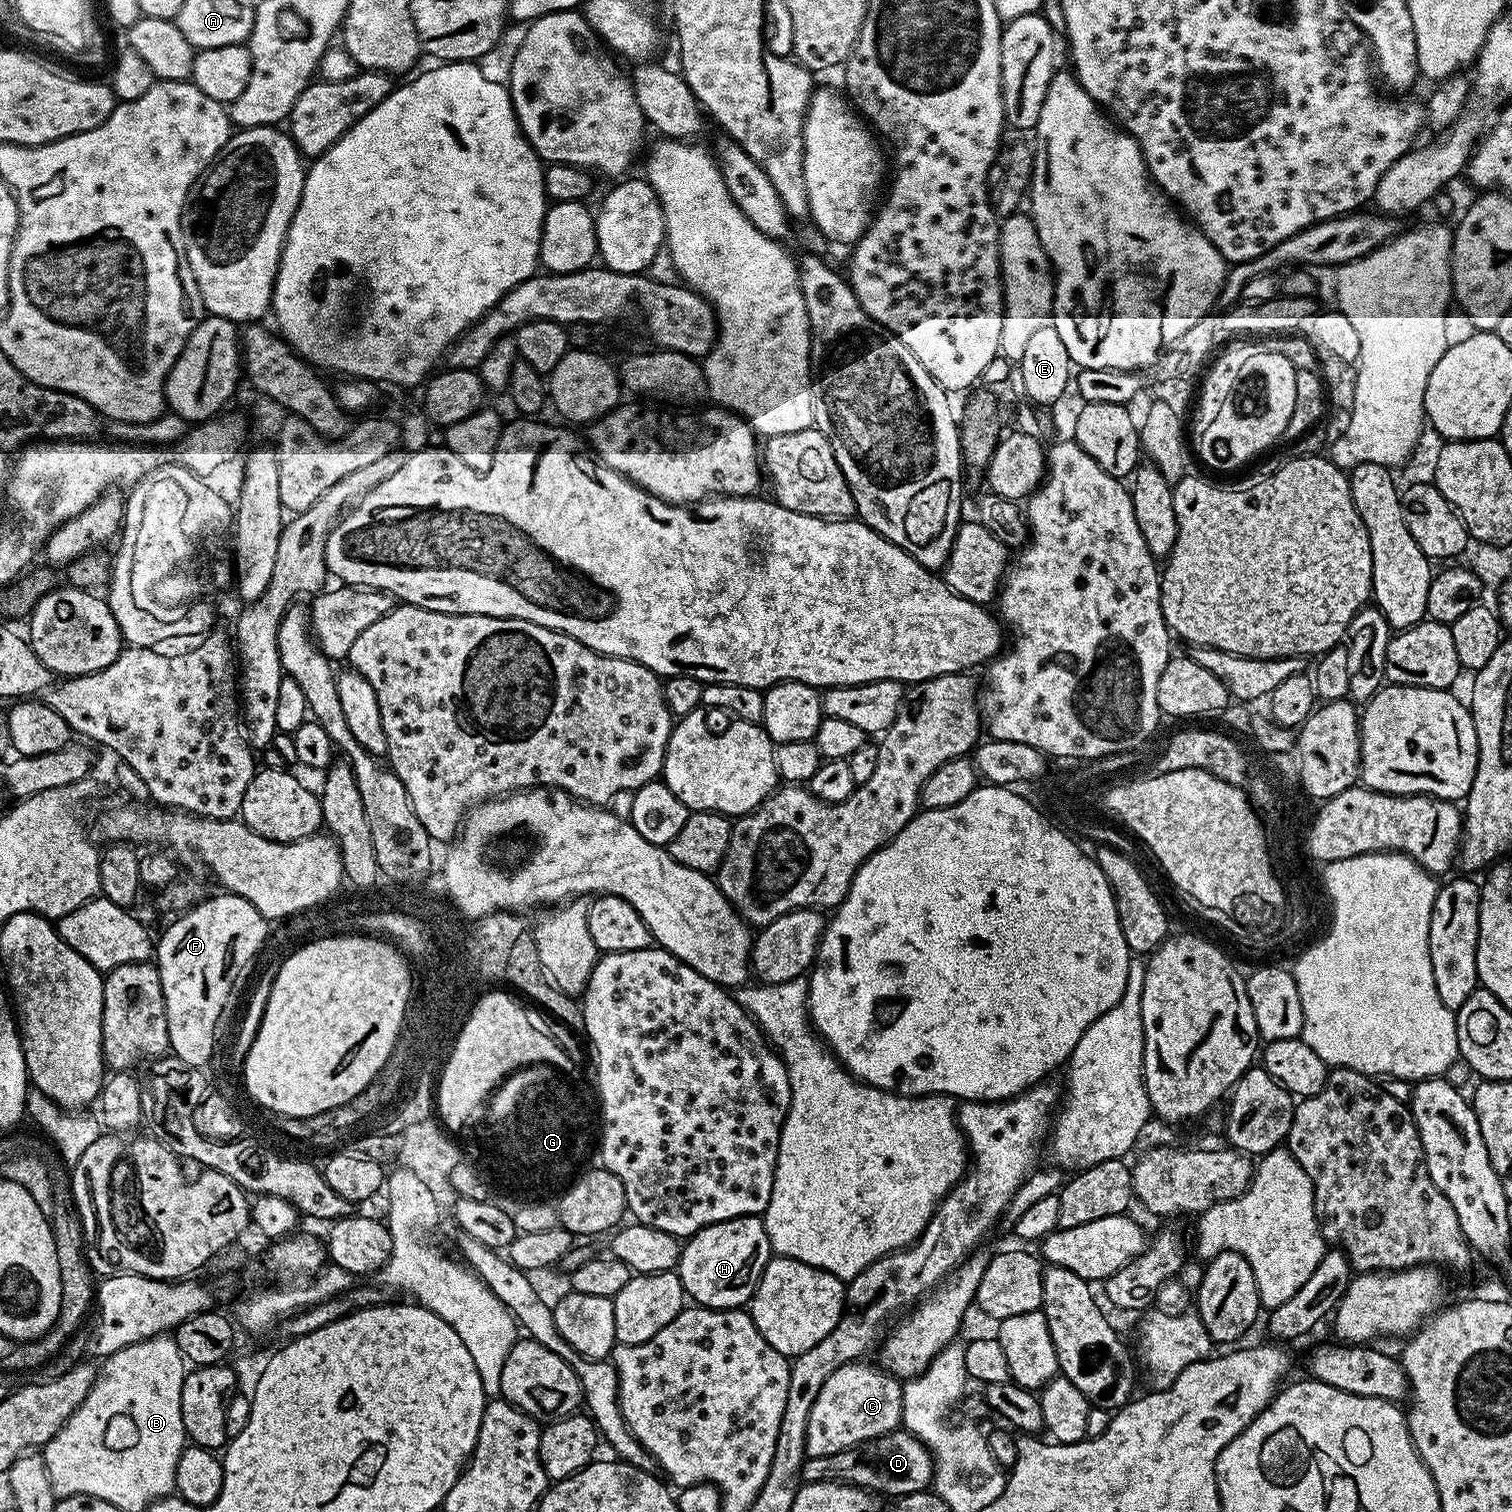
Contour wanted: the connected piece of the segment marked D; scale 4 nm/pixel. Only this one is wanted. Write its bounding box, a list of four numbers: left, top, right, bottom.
[799,1430,934,1498]

